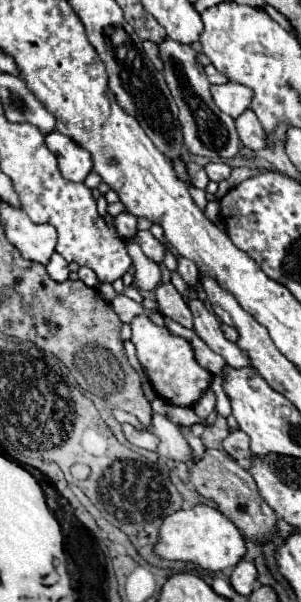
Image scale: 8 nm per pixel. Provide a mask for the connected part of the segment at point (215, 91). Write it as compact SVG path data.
M233 82L211 86L211 94L213 94L215 104L233 118L237 118L243 110L247 110L253 98L253 92L247 86L233 84Z

